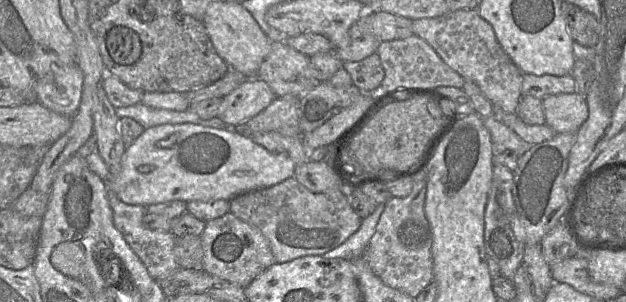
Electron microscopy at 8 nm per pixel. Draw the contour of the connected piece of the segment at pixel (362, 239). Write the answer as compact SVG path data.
M380 204L375 211L362 220L359 229L351 235L344 243L328 251L324 258L342 258L354 260L362 258L372 236L375 233L377 223L385 209L386 204Z

